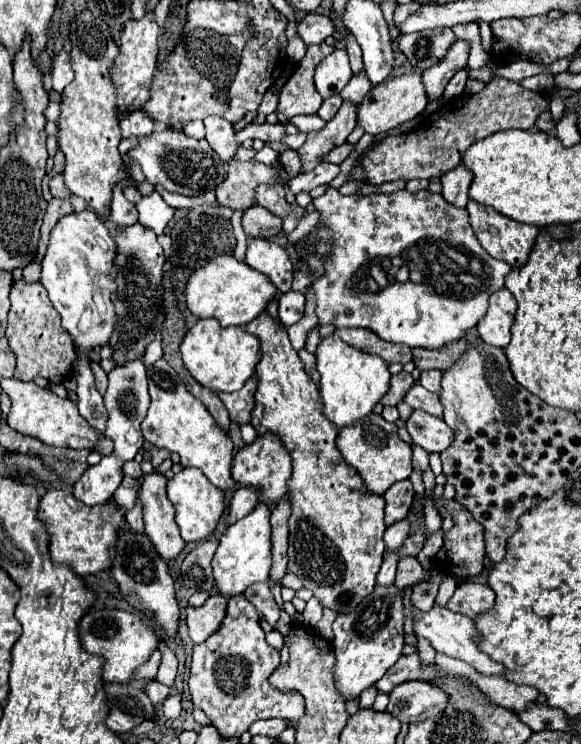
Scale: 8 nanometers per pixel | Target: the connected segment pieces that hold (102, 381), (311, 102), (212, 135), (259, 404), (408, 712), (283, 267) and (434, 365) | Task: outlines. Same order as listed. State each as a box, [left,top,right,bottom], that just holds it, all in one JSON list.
[[92,361,108,395],[278,43,334,119],[204,117,238,161],[246,313,384,613],[386,681,446,723],[246,239,294,293],[412,341,466,369]]

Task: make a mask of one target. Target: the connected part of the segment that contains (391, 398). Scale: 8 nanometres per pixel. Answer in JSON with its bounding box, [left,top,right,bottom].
[380,371,414,407]

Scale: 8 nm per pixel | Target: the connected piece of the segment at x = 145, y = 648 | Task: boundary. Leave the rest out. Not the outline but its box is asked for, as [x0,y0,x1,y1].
[78,609,158,683]

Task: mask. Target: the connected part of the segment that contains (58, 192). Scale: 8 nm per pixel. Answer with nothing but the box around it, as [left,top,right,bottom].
[50,175,72,197]

